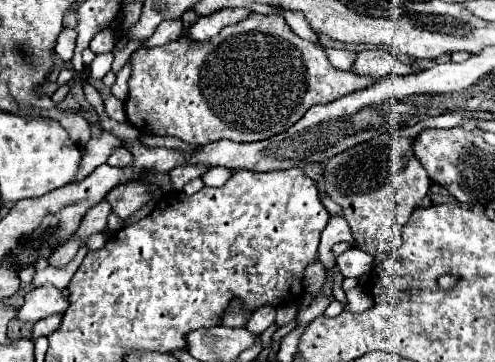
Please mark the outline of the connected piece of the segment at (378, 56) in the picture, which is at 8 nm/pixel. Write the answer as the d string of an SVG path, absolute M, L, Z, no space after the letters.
M365 50L357 54L353 72L355 74L367 74L375 80L387 76L387 74L413 74L419 68L401 62L393 52L389 50Z

